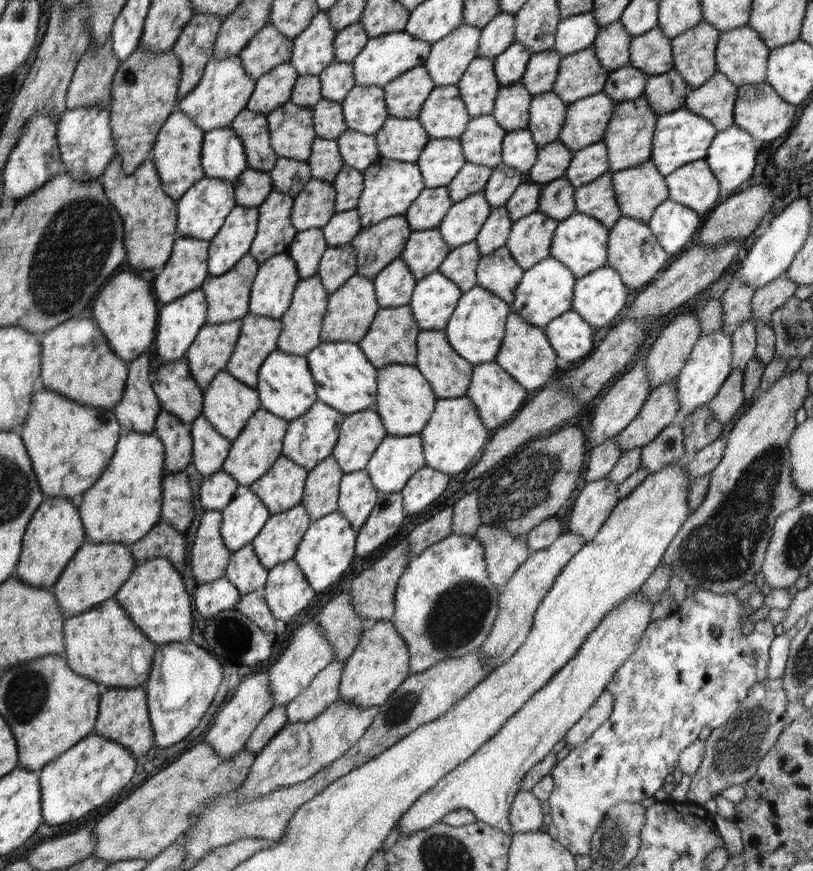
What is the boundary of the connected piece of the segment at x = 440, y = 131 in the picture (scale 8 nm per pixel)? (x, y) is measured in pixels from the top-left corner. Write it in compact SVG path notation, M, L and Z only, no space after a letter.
M457 85L435 86L417 119L431 138L459 138L472 116L460 98Z

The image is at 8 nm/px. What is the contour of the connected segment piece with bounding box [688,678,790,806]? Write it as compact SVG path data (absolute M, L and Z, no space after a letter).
M763 680L754 683L741 705L720 728L712 729L705 740L703 761L691 776L688 800L703 806L708 800L730 784L745 784L756 773L760 760L772 748L785 726L790 724L786 714L788 695L783 687L783 680Z

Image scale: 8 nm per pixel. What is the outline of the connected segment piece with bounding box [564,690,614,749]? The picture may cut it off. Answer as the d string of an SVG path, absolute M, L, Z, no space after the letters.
M604 690L598 700L582 715L582 718L568 730L564 738L567 745L574 749L590 738L590 735L609 719L613 706L612 693Z

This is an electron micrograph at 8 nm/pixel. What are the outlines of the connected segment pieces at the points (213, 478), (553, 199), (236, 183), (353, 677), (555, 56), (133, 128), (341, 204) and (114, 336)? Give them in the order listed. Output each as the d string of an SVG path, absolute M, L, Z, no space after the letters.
M217 470L207 475L199 490L202 508L206 511L221 511L234 496L237 482L225 470Z
M565 175L542 185L537 210L554 220L561 221L568 218L576 210L575 190Z
M244 169L233 180L234 196L237 205L259 207L273 191L273 184L267 172Z
M372 622L363 632L353 653L343 664L339 700L366 708L380 706L411 673L408 647L393 622Z
M555 48L532 53L520 80L530 96L553 90L561 58Z
M138 47L126 60L121 61L118 65L110 91L110 128L114 139L115 155L120 157L121 171L124 174L132 174L144 160L151 156L153 144L163 122L170 116L170 113L177 110L180 75L179 58L173 50L151 52L147 48Z
M345 164L337 172L332 185L335 188L337 196L334 203L336 213L357 208L360 195L363 191L362 171Z
M122 272L114 276L98 294L94 302L94 318L102 335L108 339L110 349L118 358L130 363L148 351L156 339L160 305L152 295L149 282L134 276L132 272Z

